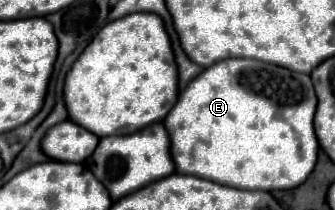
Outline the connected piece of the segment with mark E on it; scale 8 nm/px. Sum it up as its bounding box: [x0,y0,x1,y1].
[164,59,318,189]

